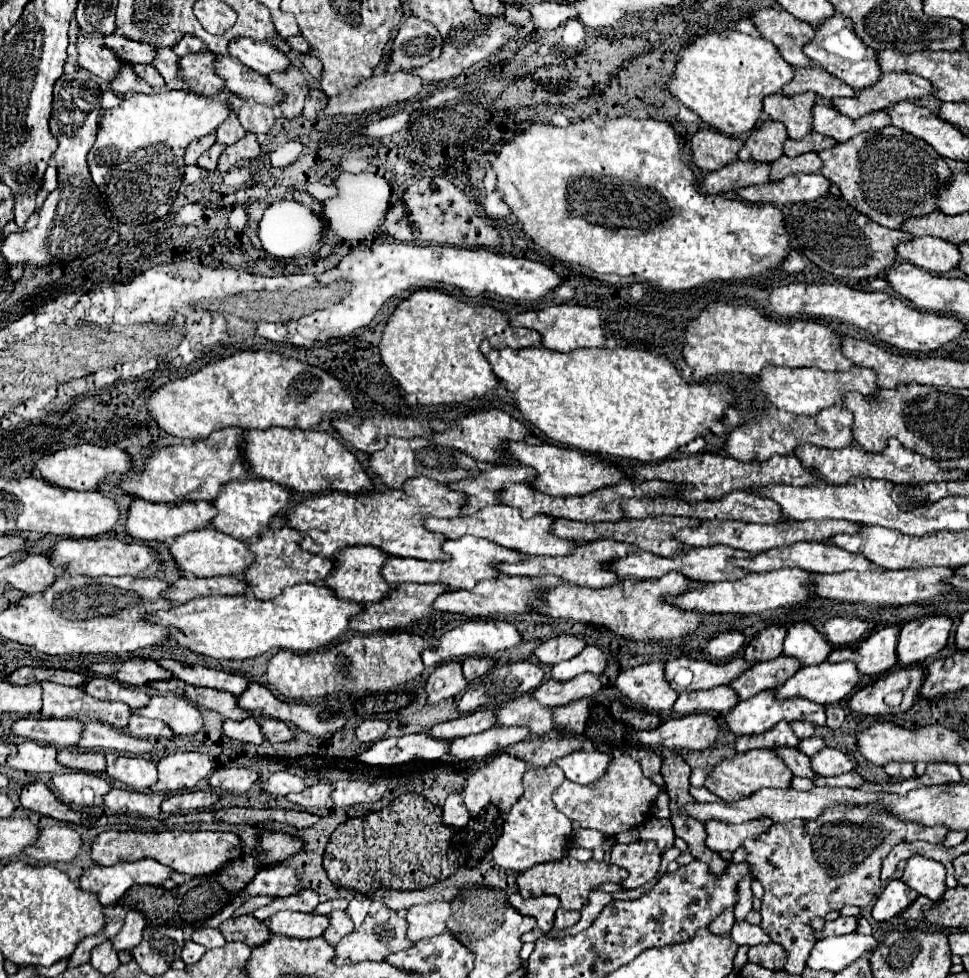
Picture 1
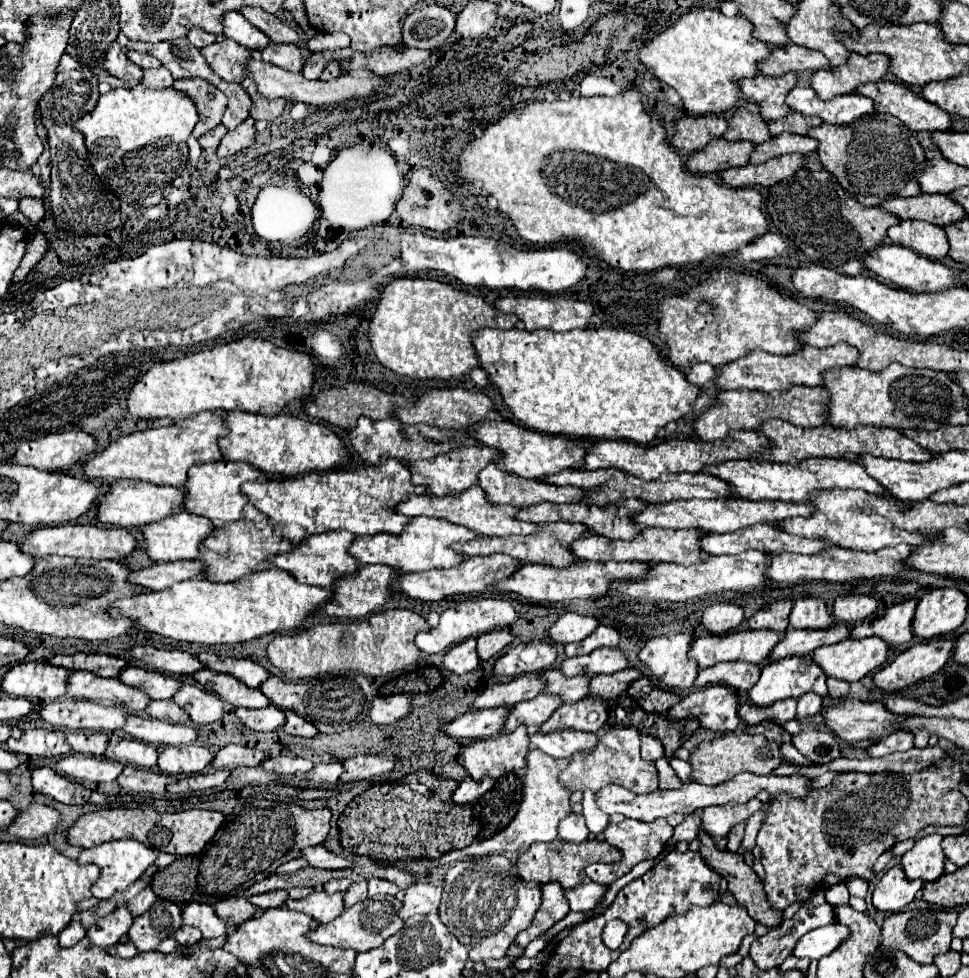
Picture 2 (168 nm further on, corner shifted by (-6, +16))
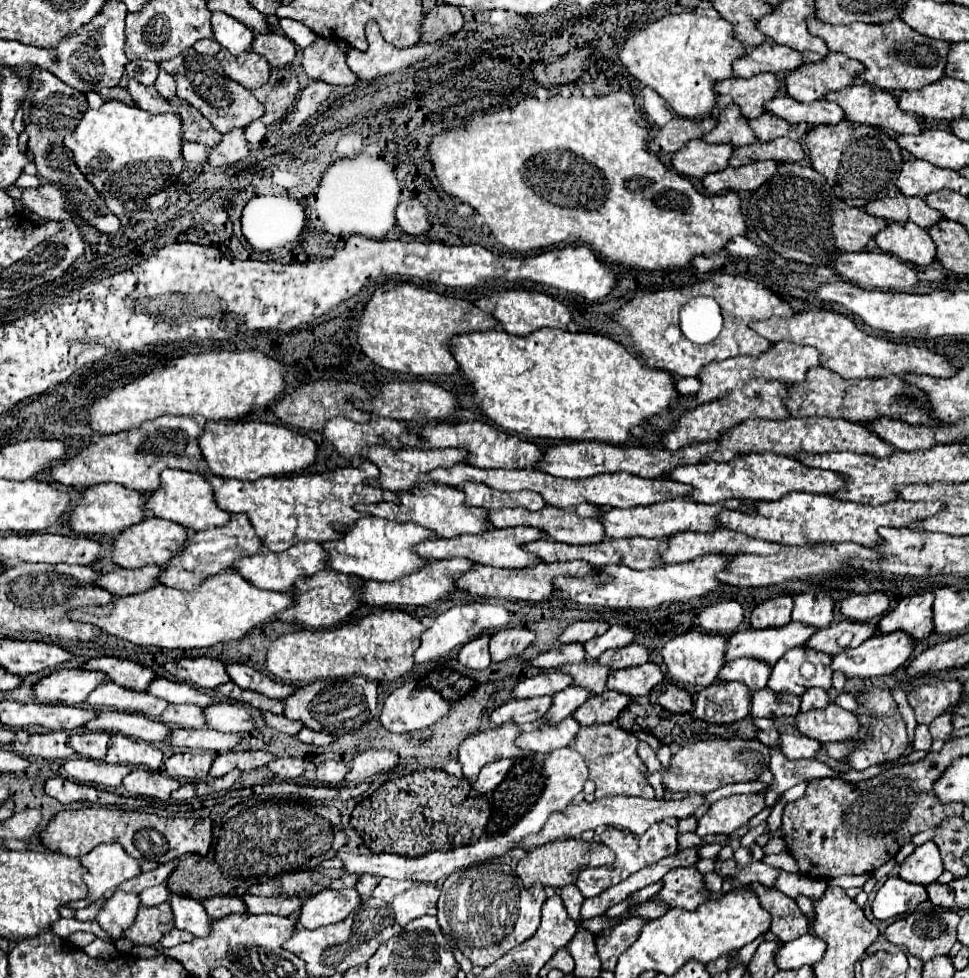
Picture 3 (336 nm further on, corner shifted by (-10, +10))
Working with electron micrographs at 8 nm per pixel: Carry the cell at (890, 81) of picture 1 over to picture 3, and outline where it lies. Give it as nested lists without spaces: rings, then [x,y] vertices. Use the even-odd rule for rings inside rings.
[[[829,52],[823,62],[805,62],[787,76],[787,94],[799,102],[817,102],[825,94],[855,84],[865,66],[843,54]]]

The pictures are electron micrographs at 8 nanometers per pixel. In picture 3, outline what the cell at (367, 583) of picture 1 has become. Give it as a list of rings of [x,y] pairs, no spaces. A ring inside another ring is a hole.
[[[299,542],[279,554],[277,552],[259,552],[255,556],[241,558],[235,564],[235,572],[243,574],[243,578],[247,578],[251,584],[255,584],[259,588],[267,588],[267,590],[277,590],[277,592],[293,592],[295,582],[299,578],[311,578],[313,574],[319,574],[323,570],[329,570],[327,568],[327,550],[319,542]]]

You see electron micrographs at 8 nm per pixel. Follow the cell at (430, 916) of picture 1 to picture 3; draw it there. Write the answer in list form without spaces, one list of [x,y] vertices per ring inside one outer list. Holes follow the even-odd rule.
[[[417,884],[393,900],[393,912],[399,926],[407,926],[411,920],[429,914],[439,900],[439,888],[435,884]]]

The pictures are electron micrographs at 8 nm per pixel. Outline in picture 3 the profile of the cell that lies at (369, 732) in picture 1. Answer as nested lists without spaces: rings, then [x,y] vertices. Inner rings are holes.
[[[409,682],[389,694],[381,710],[381,724],[389,732],[411,732],[435,724],[447,710],[449,706],[439,692]]]

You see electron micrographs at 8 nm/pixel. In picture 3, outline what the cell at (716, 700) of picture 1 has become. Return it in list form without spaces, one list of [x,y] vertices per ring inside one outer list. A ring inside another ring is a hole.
[[[739,658],[739,662],[727,662],[721,668],[719,680],[725,680],[725,682],[739,680],[751,692],[757,692],[765,688],[769,674],[771,674],[771,666],[763,666],[761,662],[751,662],[751,658]]]

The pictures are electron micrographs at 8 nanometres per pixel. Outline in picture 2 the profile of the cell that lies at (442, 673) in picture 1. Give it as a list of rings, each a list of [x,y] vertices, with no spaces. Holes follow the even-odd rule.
[[[465,640],[463,644],[453,646],[447,656],[445,656],[445,668],[451,670],[453,674],[467,674],[479,666],[479,656],[477,656],[477,640]]]

